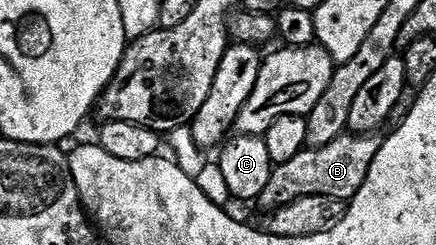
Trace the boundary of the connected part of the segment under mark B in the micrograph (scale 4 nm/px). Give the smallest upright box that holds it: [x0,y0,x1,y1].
[259,134,381,210]

